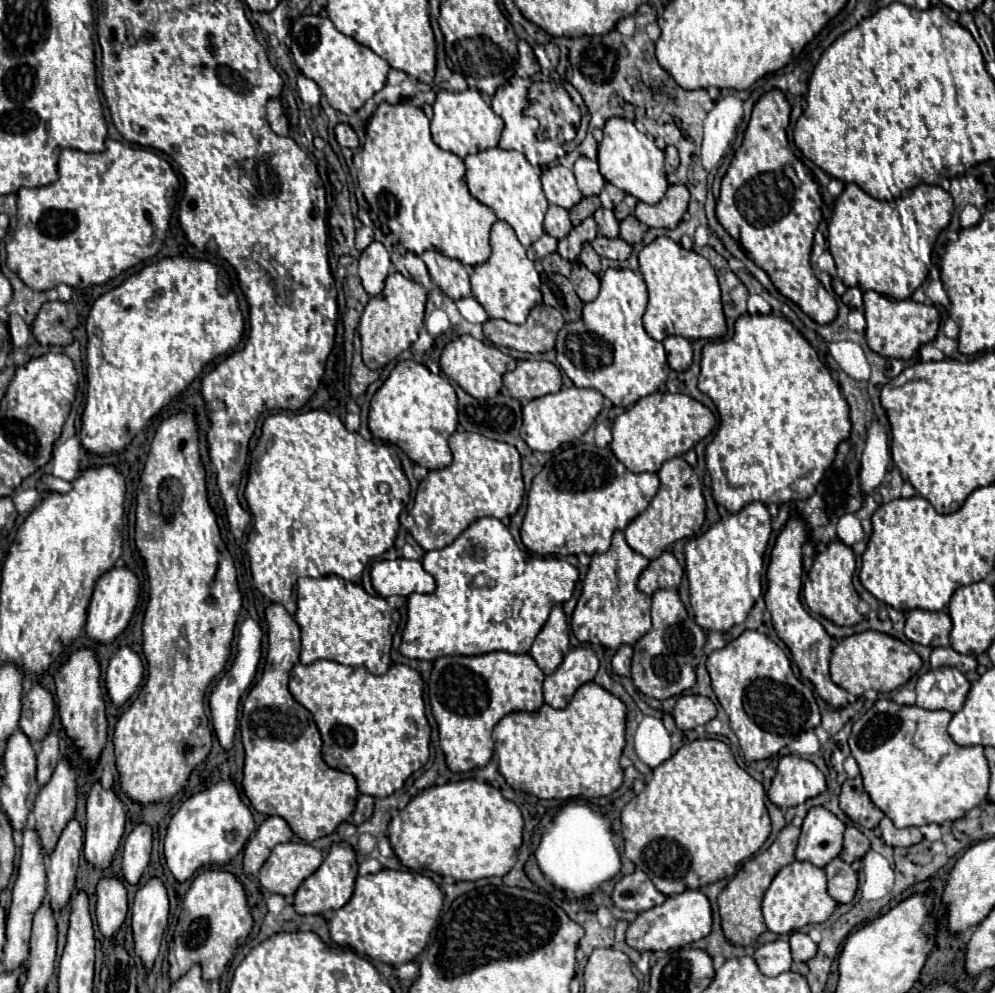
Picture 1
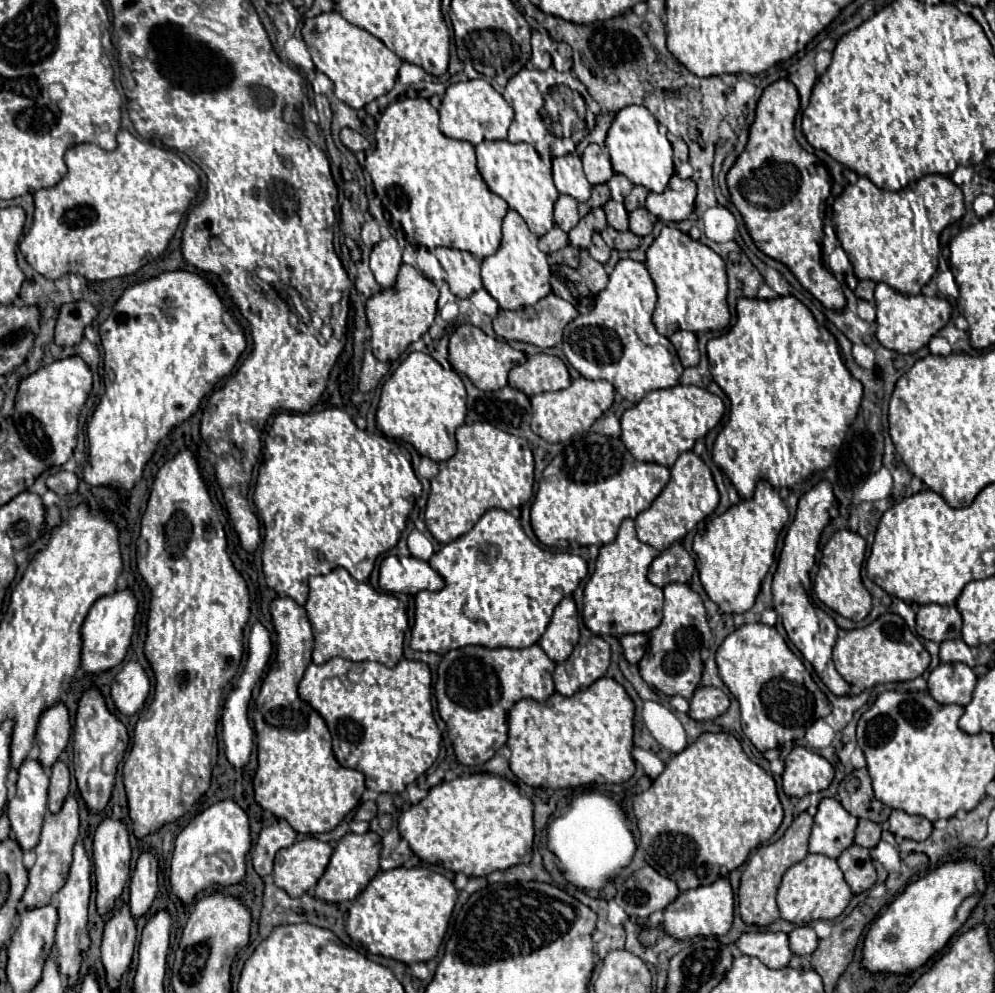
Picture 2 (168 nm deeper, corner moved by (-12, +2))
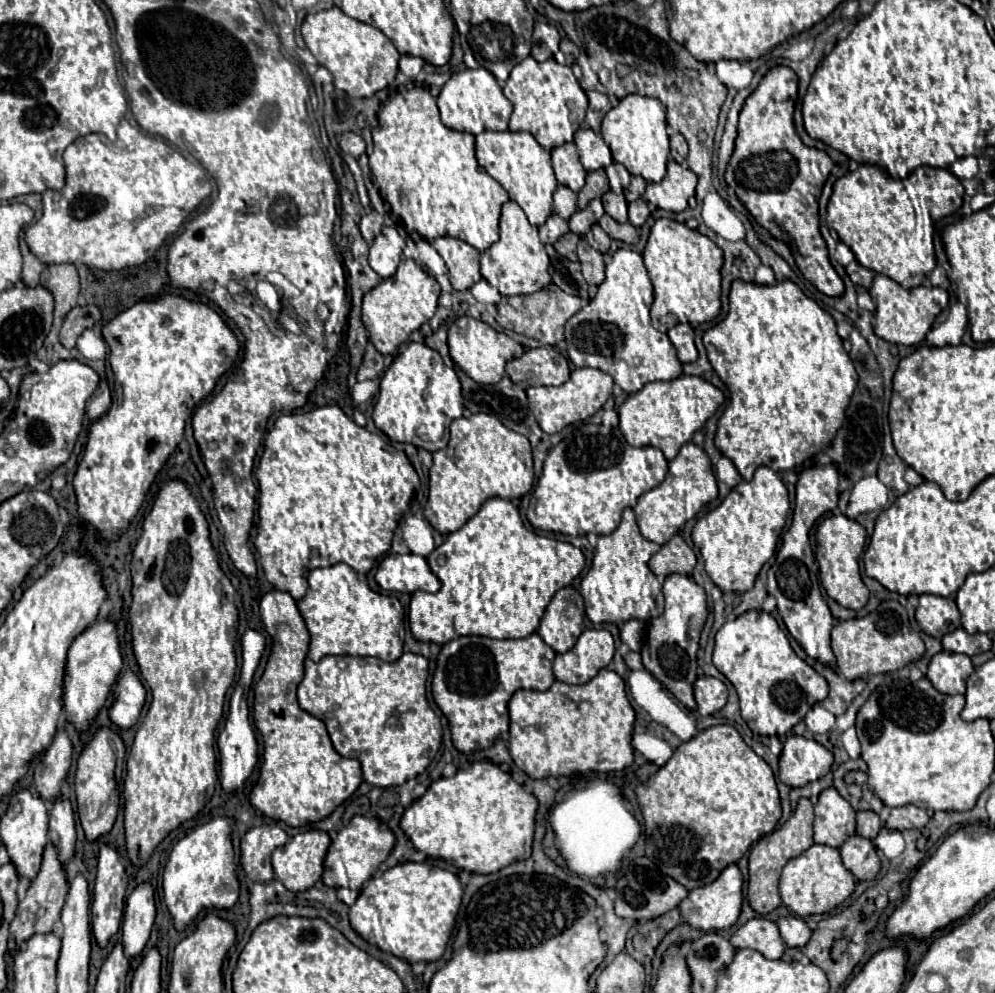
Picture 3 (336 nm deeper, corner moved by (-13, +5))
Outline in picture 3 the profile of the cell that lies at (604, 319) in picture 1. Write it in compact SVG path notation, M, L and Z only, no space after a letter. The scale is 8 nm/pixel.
M617 250L607 264L607 278L598 286L597 296L565 324L565 342L571 362L577 368L599 368L611 374L615 384L627 394L639 392L649 382L679 378L683 368L669 336L651 326L651 304L653 284L641 254Z

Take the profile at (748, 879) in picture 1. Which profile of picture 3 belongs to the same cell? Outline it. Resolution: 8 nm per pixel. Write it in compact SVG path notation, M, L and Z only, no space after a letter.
M801 798L797 804L797 810L793 812L793 816L775 832L765 834L753 848L749 854L749 884L747 884L747 898L749 898L749 906L765 916L771 910L775 910L777 906L781 906L781 898L779 898L779 876L783 866L803 854L809 846L813 844L813 804L807 798Z

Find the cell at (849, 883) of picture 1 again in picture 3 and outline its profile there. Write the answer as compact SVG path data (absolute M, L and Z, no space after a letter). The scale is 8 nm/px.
M855 834L839 848L839 852L843 866L855 876L857 882L875 880L875 876L879 874L879 858L871 840L859 838Z

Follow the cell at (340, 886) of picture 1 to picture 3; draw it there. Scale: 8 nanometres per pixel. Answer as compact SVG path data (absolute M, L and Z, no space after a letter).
M355 816L345 828L339 830L337 838L331 842L329 850L327 850L327 858L323 864L323 884L329 888L351 888L351 890L359 890L379 868L379 864L389 856L391 848L395 844L395 836L393 832L381 824L377 818L363 818L363 816Z

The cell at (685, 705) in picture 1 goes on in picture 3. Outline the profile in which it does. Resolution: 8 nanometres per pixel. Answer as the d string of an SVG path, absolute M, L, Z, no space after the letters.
M699 676L697 682L693 684L693 690L697 700L697 712L701 716L711 716L727 704L727 688L717 678Z

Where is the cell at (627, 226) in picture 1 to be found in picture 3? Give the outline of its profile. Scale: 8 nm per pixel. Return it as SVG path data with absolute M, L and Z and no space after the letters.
M639 198L639 200L629 204L629 222L633 226L641 228L647 218L649 218L649 208L647 208L647 202L643 198Z

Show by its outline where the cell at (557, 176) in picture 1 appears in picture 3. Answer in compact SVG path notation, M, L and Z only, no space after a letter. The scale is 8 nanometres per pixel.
M569 142L567 146L555 148L551 152L551 156L553 156L553 170L557 176L557 182L561 186L571 188L573 192L579 192L585 186L587 170L579 162L577 146L573 142Z

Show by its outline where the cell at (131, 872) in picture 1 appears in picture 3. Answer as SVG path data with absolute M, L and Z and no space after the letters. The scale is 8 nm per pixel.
M143 882L129 894L125 906L123 946L127 950L127 958L141 954L149 940L153 922L155 922L153 886L149 882Z

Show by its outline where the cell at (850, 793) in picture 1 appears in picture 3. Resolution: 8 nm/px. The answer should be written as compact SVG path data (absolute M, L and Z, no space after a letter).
M849 760L839 766L835 770L835 788L853 806L853 810L871 810L881 814L883 802L869 788L865 762Z

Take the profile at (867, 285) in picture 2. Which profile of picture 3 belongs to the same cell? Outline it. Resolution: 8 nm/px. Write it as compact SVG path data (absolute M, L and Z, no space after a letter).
M851 262L845 270L847 270L847 274L849 274L849 278L851 278L853 284L859 284L859 286L863 286L867 290L871 288L873 278L875 278L875 272L873 270L867 270L867 268L859 266L859 262Z

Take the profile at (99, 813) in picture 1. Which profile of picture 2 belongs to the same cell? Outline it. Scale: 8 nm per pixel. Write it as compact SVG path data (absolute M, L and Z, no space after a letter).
M106 817L98 825L94 833L94 873L96 873L96 911L98 915L106 915L114 909L116 901L122 895L124 883L130 877L130 841L128 829L122 821Z

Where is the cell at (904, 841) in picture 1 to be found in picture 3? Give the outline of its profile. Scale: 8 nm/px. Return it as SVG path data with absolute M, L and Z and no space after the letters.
M901 806L891 808L891 816L887 818L887 828L891 830L911 830L911 828L923 828L929 822L929 814L923 808L917 806Z

